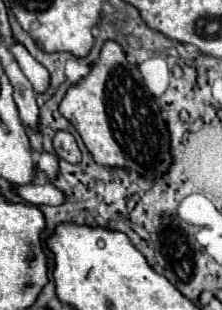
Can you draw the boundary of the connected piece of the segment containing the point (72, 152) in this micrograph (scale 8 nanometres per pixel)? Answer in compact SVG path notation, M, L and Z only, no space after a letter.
M57 131L57 135L53 137L53 145L59 159L65 159L69 163L81 161L81 151L77 147L77 141L69 131Z

